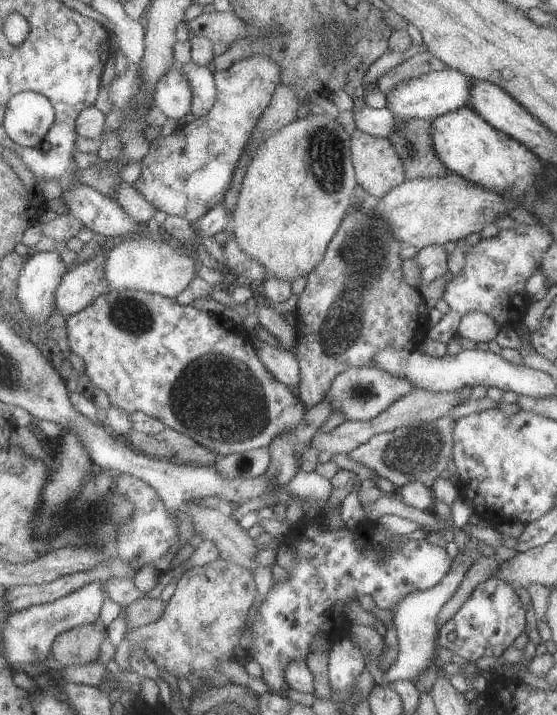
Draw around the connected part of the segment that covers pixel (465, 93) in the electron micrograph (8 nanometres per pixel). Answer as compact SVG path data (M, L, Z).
M448 67L446 70L432 71L422 77L406 80L398 84L398 87L387 95L390 108L397 116L402 116L406 120L432 120L448 112L457 111L462 106L467 106L472 88L471 77L458 72L458 69Z

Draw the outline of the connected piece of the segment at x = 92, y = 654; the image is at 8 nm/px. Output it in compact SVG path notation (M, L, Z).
M94 622L64 632L54 643L53 652L57 660L66 666L82 666L98 662L100 648L106 640L113 640L106 626Z

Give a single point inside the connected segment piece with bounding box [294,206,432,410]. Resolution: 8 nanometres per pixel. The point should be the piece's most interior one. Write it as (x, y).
(359, 302)

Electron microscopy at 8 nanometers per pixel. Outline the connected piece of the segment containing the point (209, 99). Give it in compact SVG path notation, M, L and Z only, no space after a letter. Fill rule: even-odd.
M192 61L182 66L194 88L194 108L196 117L202 118L210 114L218 104L219 88L214 67L202 66Z

